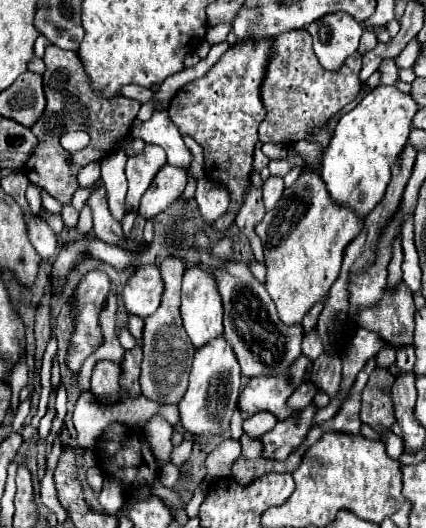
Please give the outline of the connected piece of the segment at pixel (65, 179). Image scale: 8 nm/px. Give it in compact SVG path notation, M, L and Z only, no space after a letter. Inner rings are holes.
M49 45L45 49L43 61L47 65L47 71L43 73L47 107L45 107L45 113L41 115L41 119L31 129L37 135L39 145L31 153L23 171L31 183L45 189L49 195L53 195L59 203L65 205L65 203L69 203L73 191L79 187L77 179L75 179L77 171L91 161L101 161L105 155L109 155L115 149L115 145L123 137L127 137L131 133L131 125L139 113L141 103L127 99L123 95L115 95L109 99L101 97L93 89L89 75L85 73L83 61L79 59L79 55L75 51L65 51L65 49L57 49L55 45ZM67 131L89 133L89 137L91 137L89 145L77 153L67 153L59 145L61 135Z

